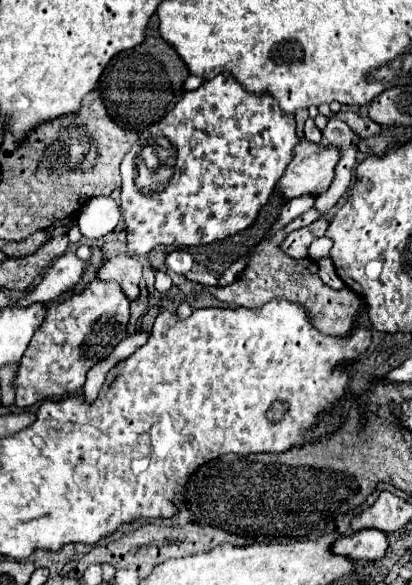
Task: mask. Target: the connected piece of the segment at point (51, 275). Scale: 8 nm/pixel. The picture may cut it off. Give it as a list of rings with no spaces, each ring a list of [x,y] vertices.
[[[65,252],[55,260],[55,264],[43,274],[43,280],[35,290],[25,294],[17,304],[21,308],[33,304],[33,302],[51,302],[59,300],[69,288],[73,288],[83,274],[85,262],[79,260],[75,252]]]

